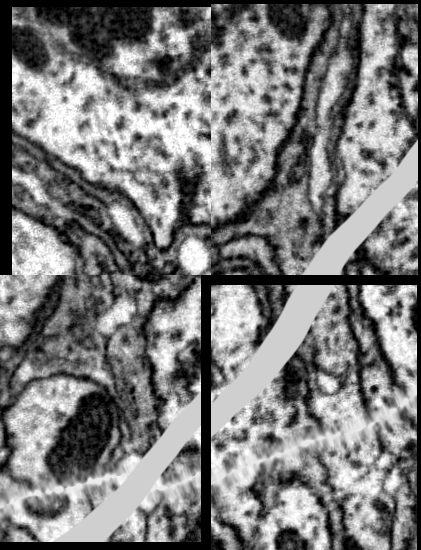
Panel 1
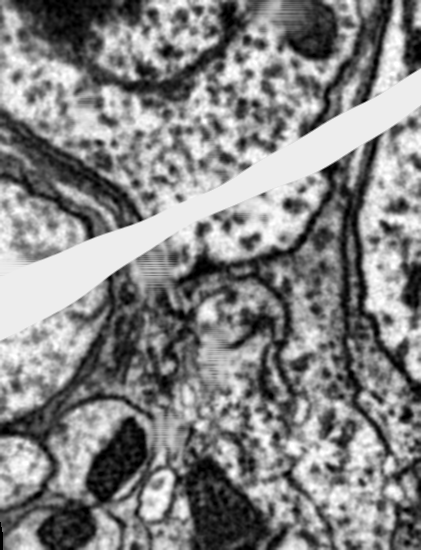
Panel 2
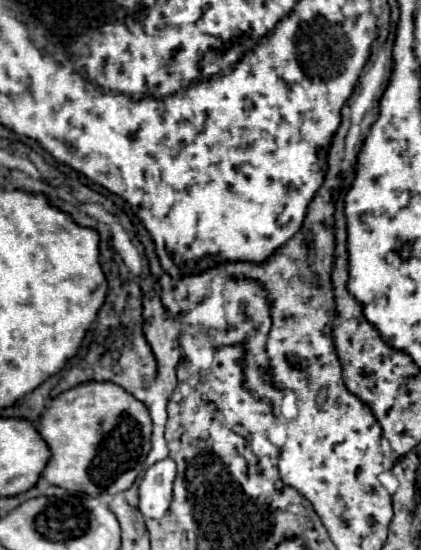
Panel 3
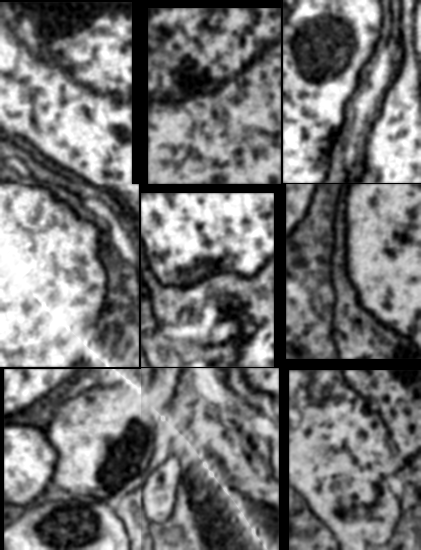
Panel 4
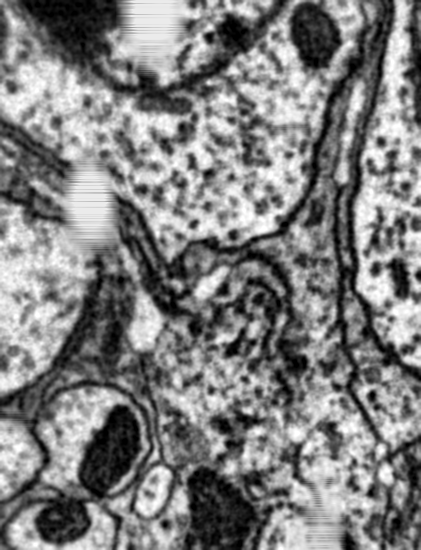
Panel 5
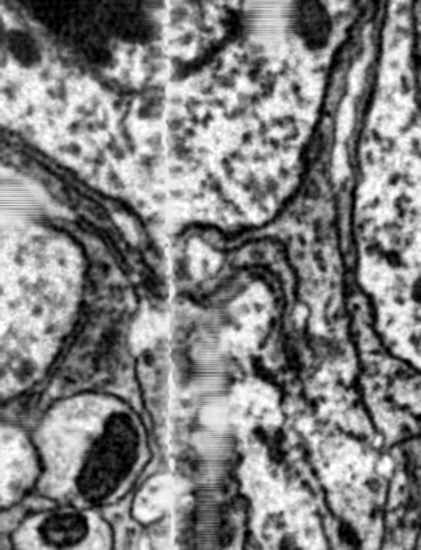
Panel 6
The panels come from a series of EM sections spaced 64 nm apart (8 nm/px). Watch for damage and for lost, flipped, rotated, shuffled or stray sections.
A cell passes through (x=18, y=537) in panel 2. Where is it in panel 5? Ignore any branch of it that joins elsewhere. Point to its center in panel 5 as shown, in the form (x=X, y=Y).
(x=66, y=535)

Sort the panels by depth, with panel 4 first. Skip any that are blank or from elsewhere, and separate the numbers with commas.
4, 3, 2, 5, 6, 1

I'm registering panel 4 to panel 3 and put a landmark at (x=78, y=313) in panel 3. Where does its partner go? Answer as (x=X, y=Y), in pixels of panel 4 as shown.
(x=72, y=310)

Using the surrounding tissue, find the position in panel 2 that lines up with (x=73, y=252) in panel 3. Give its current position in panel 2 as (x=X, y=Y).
(x=63, y=233)

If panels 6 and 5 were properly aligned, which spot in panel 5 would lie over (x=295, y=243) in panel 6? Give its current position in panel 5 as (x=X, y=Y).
(x=295, y=250)

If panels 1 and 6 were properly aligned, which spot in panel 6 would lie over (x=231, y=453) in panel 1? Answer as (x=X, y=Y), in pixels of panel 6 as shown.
(x=234, y=427)

